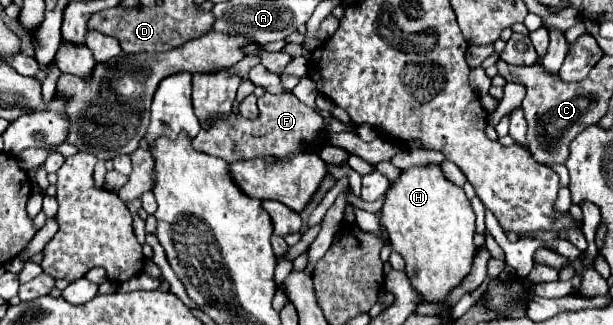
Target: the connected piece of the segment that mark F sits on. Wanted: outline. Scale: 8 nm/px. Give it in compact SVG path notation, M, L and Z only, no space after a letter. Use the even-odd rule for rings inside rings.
M265 92L259 98L259 116L257 118L243 118L241 114L229 112L229 114L217 114L215 118L209 120L209 128L201 128L199 134L193 138L195 148L199 148L201 152L207 152L211 156L219 156L223 160L227 160L229 164L233 162L245 162L245 160L253 160L253 158L287 158L291 154L303 154L303 152L317 152L321 150L321 146L325 144L325 118L315 110L309 108L307 104L303 104L295 94L291 92L283 92L283 94L271 94Z

